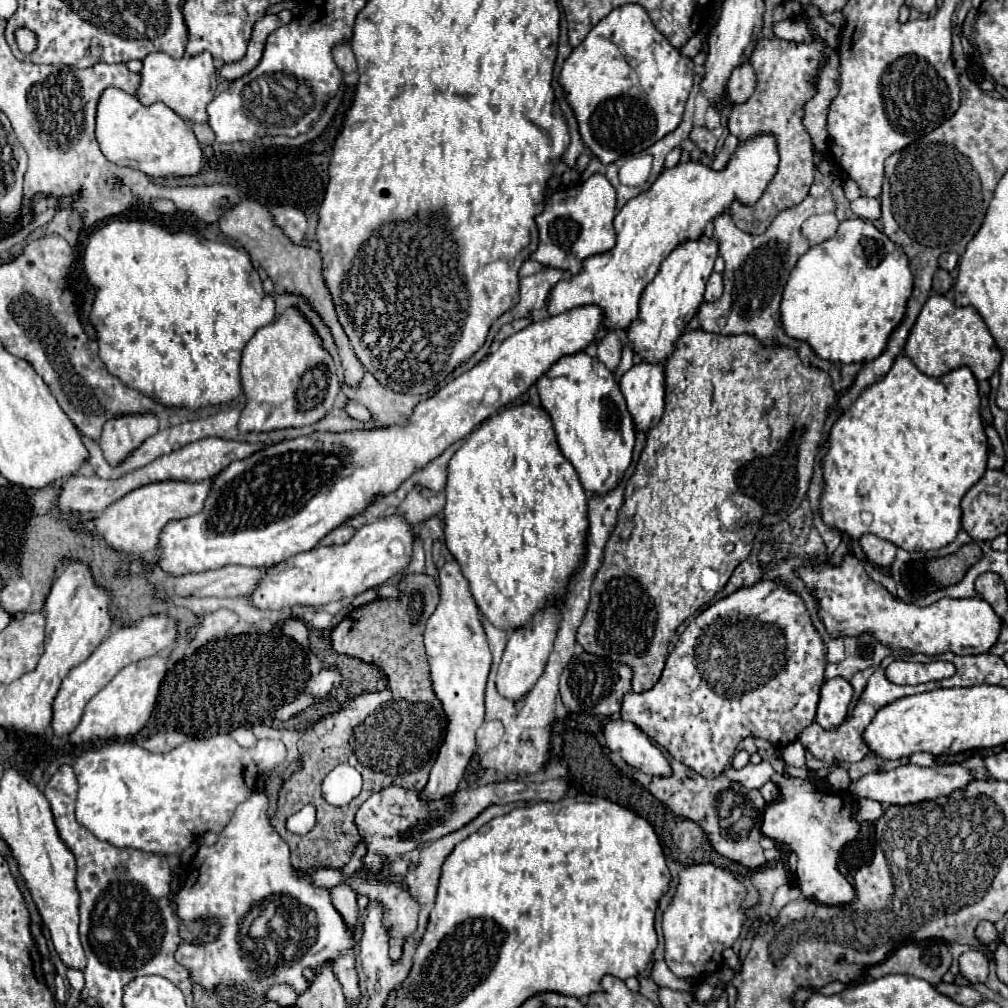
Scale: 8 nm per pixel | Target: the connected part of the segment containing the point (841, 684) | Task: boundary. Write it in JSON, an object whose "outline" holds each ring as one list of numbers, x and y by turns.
{"outline":[[833,677,825,681,821,687,821,699,817,707,817,723,823,729,837,729,845,717,847,717,847,707,853,697,853,687,847,679,843,677]]}

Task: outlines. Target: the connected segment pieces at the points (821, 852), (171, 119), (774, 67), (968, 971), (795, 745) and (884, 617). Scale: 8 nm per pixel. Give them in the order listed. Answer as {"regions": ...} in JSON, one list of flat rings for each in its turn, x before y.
{"regions":[[[775,775,779,785,779,799,767,805,761,831,765,837,783,841,797,853,797,883,807,899,815,899,825,905,845,905,855,899,855,889,839,873,837,861,843,845,859,833,859,823,853,817,853,795,843,791,839,795,817,791,809,779]],[[105,89,97,105,95,133,103,155,119,167,131,167,149,177,191,177,201,171,203,151,193,129,165,103,147,107,121,89]],[[815,37,815,43,795,43,795,41,781,41,781,39,759,39,753,57,751,57,751,65,755,69,757,75,757,89,753,93,753,97,747,103,741,105,733,105,733,111,729,115,729,133,735,135,739,141,747,141,755,135,773,135,777,139,777,151,779,151,779,167,775,177,771,179,769,187,763,191,761,199,755,205,741,205,739,201,733,201,729,207,729,213,735,221,735,225,739,229,743,229,745,233,765,233,767,225,771,223,771,219,781,213,783,209,789,209,791,205,797,205,799,201,803,201,803,197,807,197,809,193,809,185,813,181,813,173,815,173,815,161,813,161,813,151,811,151,811,139,801,123,803,119,803,103,815,95,815,85,817,85,817,77,821,73,821,57,823,57,823,39]],[[965,951,959,957,959,971,971,983,985,983,989,975,989,959,981,951]],[[793,741,783,747,783,761,785,765,805,767,805,747,799,741]],[[855,557,845,559,841,567,829,567,827,563,813,563,813,567,799,569,803,581,815,589,819,601,819,615,833,637,843,633,875,633,879,641,895,645,899,649,909,649,913,653,925,653,929,657,953,651,959,655,987,653,999,639,1003,621,993,611,993,607,981,597,951,599,945,597,929,607,915,607,897,601,883,585,869,579,861,561]]]}

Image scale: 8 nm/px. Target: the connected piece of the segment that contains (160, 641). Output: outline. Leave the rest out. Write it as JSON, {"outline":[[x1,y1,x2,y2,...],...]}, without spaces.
{"outline":[[167,615,145,617,143,621,139,621,139,625,131,625,131,629,111,631,111,635,101,641,101,645,89,655,89,659,77,667,73,667,67,673,67,677,63,679,59,691,53,699,53,719,51,719,53,735,55,737,69,735,75,729,75,725,79,725,83,709,93,695,97,695,129,663,147,659,151,655,159,655,161,651,169,649,175,641,175,635,177,635,177,627,175,627,173,619,169,619]]}

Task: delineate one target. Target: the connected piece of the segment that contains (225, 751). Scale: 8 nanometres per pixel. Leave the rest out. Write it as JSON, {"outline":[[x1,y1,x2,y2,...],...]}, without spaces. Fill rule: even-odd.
{"outline":[[213,735,209,739,189,739,183,745,179,745,177,749,169,751,169,753,151,753,147,749,143,749,141,745,135,743,109,743,103,745,99,749,89,749,83,755,77,757,73,771,77,773,77,781,79,781,79,795,77,795,77,821,89,829,97,839,107,841,115,847,133,847,133,849,141,849,141,851,151,851,151,853,163,853,163,855,177,855,183,849,187,849,199,835,213,831,213,833,221,833,223,827,231,821,235,807,243,801,247,801,251,797,251,793,255,791,257,779,261,775,267,775,269,771,277,767,278,763,286,757,286,748,279,739,259,739,255,747,245,749,241,747,231,735]]}

